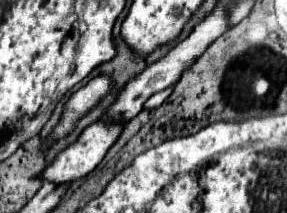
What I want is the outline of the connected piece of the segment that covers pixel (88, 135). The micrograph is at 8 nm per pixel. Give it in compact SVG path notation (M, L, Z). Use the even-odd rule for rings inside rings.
M114 123L88 125L76 143L60 151L40 171L40 179L50 181L54 185L64 185L88 175L90 171L96 169L96 165L110 149L110 145L118 139L122 127L124 125L114 125Z

